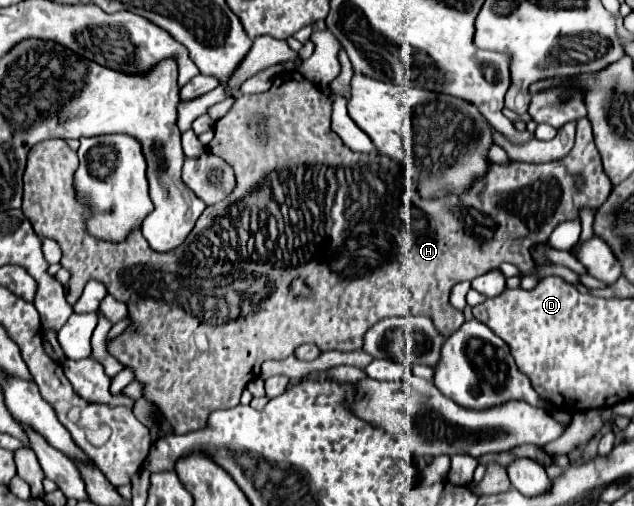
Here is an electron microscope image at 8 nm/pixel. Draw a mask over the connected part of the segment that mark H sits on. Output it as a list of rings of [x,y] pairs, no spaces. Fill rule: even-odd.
[[[286,70],[276,76],[268,92],[240,96],[228,114],[216,120],[214,138],[208,144],[212,154],[232,166],[236,186],[226,200],[202,212],[182,246],[162,254],[148,246],[140,228],[118,244],[88,234],[88,210],[78,202],[74,192],[78,154],[70,150],[64,140],[44,140],[30,150],[32,170],[28,156],[21,209],[38,236],[52,238],[60,244],[60,264],[70,272],[68,302],[74,306],[86,282],[98,280],[106,286],[108,294],[128,306],[132,328],[118,336],[118,340],[112,340],[108,352],[120,360],[124,368],[134,370],[134,380],[144,384],[144,398],[162,408],[176,434],[202,430],[208,426],[210,412],[238,406],[242,390],[250,380],[258,378],[262,362],[282,360],[302,342],[314,342],[322,352],[360,350],[362,336],[370,324],[386,316],[408,314],[428,316],[442,336],[450,336],[464,322],[464,314],[448,302],[454,284],[496,270],[502,262],[510,262],[524,274],[532,274],[534,260],[530,248],[546,242],[560,222],[578,218],[582,206],[596,210],[612,190],[594,146],[590,122],[582,118],[578,120],[574,148],[558,162],[488,162],[484,178],[474,180],[474,184],[458,196],[422,198],[414,194],[410,202],[404,202],[404,182],[400,182],[400,178],[396,180],[394,160],[376,152],[360,154],[346,148],[340,136],[330,128],[330,116],[332,100],[296,70]],[[246,118],[254,118],[254,138]],[[258,132],[270,136],[266,144],[256,140]],[[578,176],[582,178],[582,186],[576,184]],[[264,188],[270,190],[268,196],[258,196],[258,202],[250,202],[250,196]],[[268,212],[274,216],[274,230],[268,222]],[[296,278],[306,280],[312,290],[310,298],[290,296],[288,286]],[[252,280],[256,280],[256,298],[242,298],[246,284]]]

